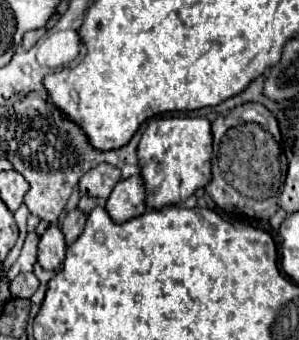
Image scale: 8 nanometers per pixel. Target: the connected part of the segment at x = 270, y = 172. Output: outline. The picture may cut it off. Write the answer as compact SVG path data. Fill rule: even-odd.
M243 103L231 109L229 117L221 117L213 123L213 145L219 145L213 161L213 181L205 185L205 191L227 213L243 213L247 217L269 219L279 209L277 199L281 193L281 145L277 141L279 123L275 123L271 111L261 103ZM255 109L265 119L265 123L245 121L243 111Z

